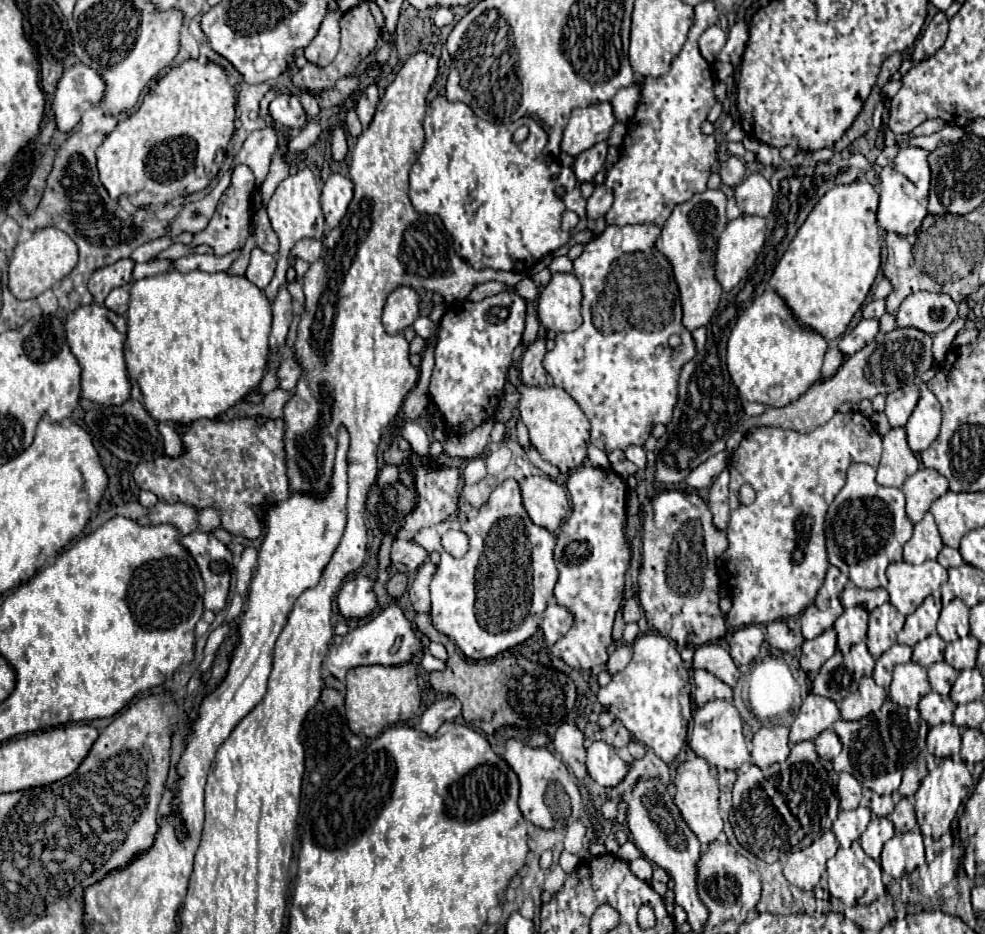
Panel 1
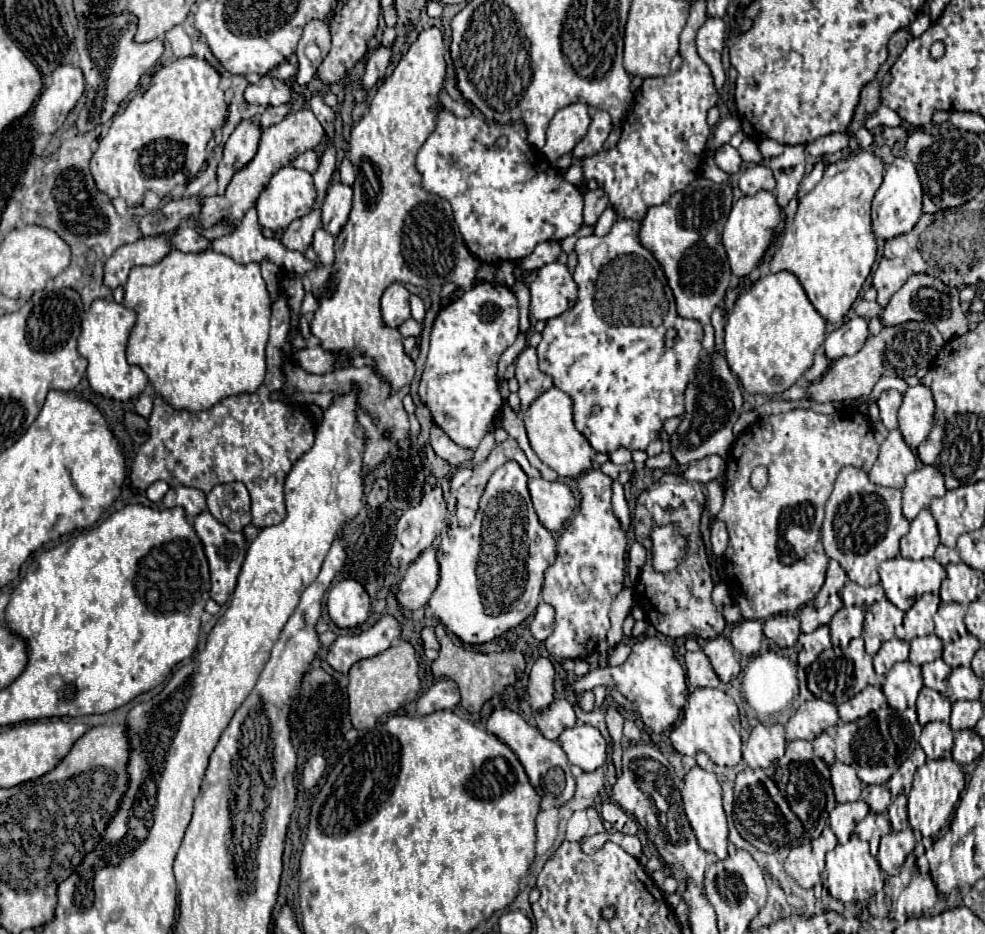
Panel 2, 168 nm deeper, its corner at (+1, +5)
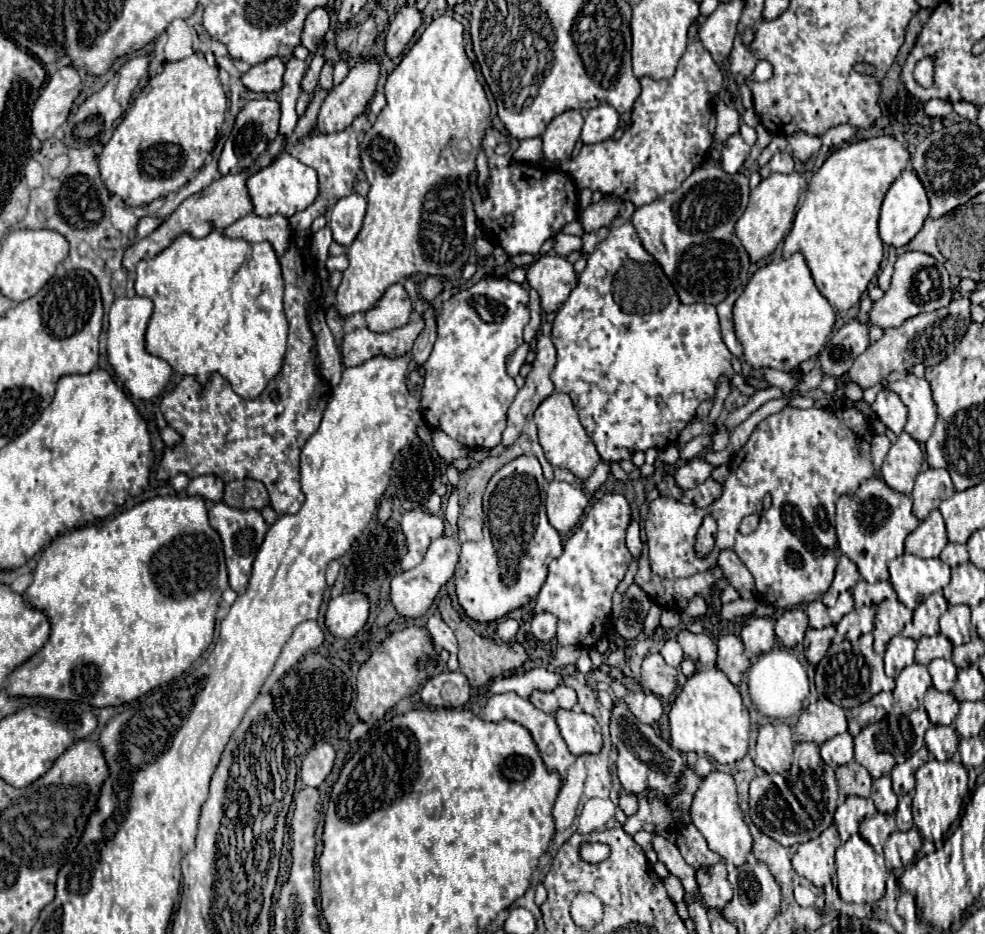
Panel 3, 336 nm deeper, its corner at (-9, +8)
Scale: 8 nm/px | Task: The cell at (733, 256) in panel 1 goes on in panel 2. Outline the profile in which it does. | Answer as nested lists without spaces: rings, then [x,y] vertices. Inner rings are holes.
[[[758,190],[756,194],[742,196],[740,200],[734,202],[732,212],[728,216],[728,222],[724,226],[722,242],[726,246],[726,254],[728,254],[728,260],[730,260],[730,266],[732,266],[732,274],[736,278],[750,274],[752,268],[760,262],[760,258],[768,250],[768,246],[770,246],[770,242],[776,234],[778,222],[780,222],[780,206],[778,206],[774,192]]]

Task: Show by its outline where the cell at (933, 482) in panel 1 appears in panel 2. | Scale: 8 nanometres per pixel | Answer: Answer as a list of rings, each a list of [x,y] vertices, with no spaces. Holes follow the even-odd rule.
[[[920,466],[908,474],[902,488],[902,514],[906,520],[914,520],[920,510],[930,506],[932,498],[946,494],[944,478],[934,466]]]

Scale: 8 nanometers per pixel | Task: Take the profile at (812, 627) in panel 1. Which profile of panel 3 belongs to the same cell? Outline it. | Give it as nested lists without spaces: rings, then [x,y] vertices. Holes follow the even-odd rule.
[[[812,601],[806,607],[806,615],[810,619],[810,627],[814,629],[822,629],[832,625],[832,619],[828,617],[828,607],[822,601]]]

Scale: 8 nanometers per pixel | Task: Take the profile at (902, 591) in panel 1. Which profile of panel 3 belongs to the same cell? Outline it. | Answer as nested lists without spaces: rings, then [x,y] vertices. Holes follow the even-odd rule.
[[[904,553],[902,557],[896,557],[890,563],[890,583],[892,583],[898,599],[908,609],[916,609],[924,597],[928,597],[936,591],[942,591],[950,583],[950,567],[946,563],[942,563],[940,559],[922,559],[922,557]]]

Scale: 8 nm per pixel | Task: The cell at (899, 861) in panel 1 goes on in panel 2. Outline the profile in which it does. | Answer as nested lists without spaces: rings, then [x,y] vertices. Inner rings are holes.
[[[906,828],[902,832],[890,832],[890,834],[882,836],[880,850],[876,856],[880,868],[886,874],[896,876],[900,872],[900,866],[904,864],[906,856],[914,850],[914,846],[916,846],[916,840],[914,840],[912,828]]]

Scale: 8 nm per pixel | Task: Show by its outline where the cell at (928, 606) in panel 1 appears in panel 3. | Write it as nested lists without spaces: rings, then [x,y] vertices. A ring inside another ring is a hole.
[[[934,593],[913,613],[910,627],[904,627],[902,634],[905,637],[919,640],[924,635],[936,635],[938,633],[938,619],[946,611],[948,601],[942,593]]]

